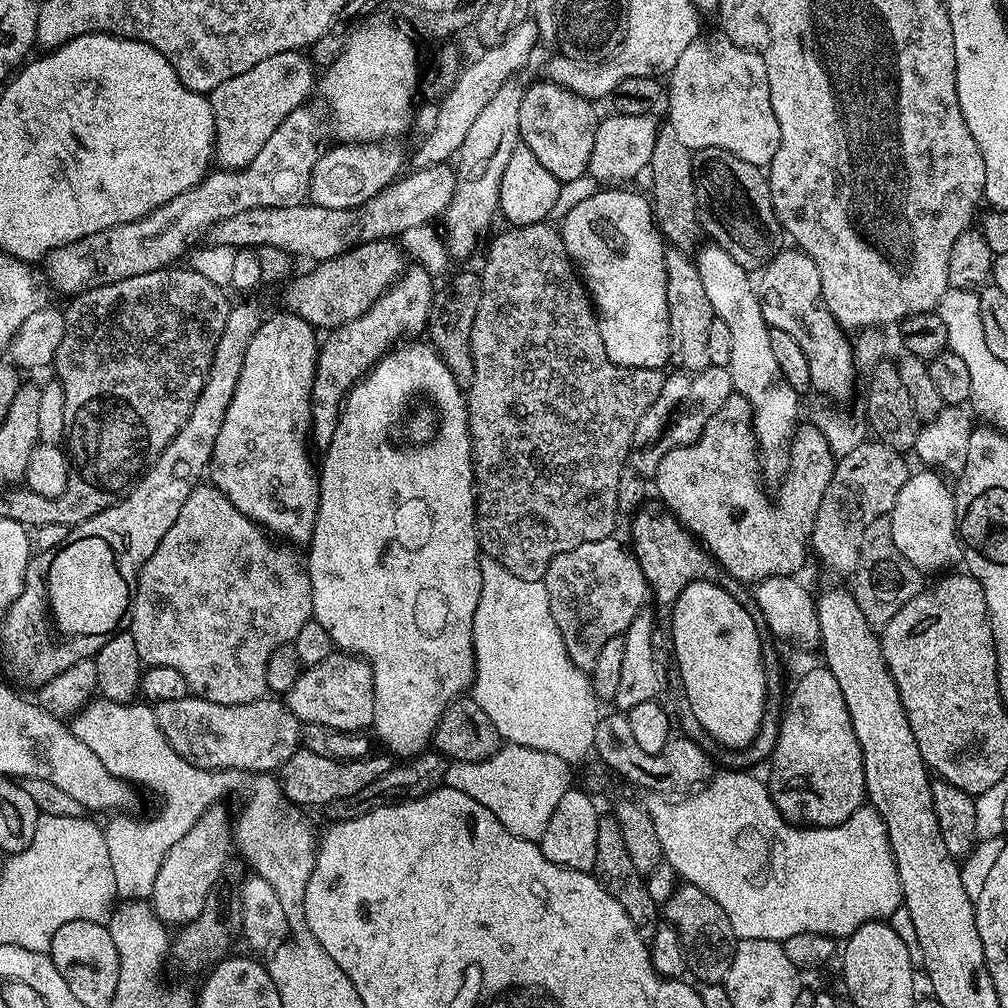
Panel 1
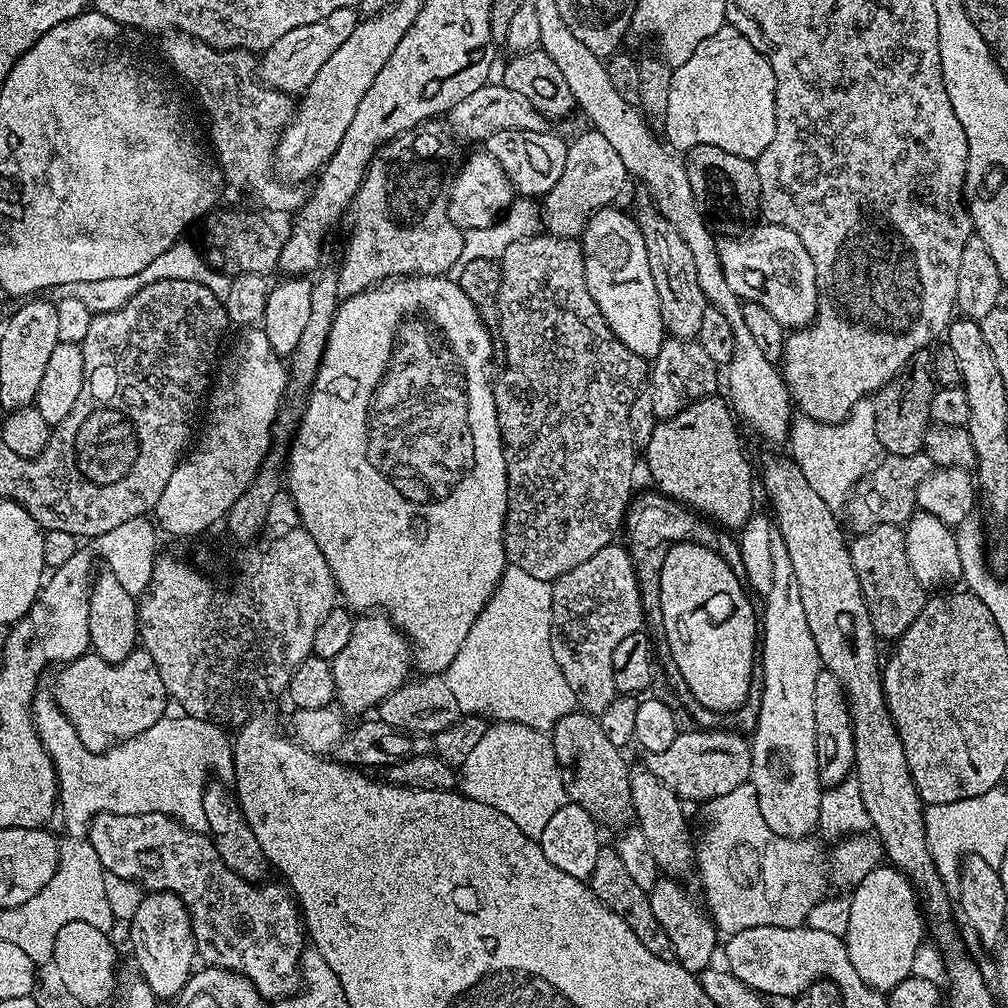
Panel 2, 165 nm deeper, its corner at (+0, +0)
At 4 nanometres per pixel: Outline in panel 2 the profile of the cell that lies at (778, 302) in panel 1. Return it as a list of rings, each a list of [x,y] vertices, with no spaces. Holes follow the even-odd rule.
[[[767,222],[756,226],[753,232],[737,240],[719,241],[722,274],[726,274],[730,290],[734,290],[741,301],[753,300],[758,302],[758,306],[766,306],[766,310],[770,310],[785,329],[803,330],[816,317],[820,297],[814,262],[810,254],[806,254],[806,246],[802,246],[802,238],[798,238],[794,230]]]

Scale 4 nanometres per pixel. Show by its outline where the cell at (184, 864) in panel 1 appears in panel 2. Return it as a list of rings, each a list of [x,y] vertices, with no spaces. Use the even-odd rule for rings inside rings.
[[[173,892],[145,895],[142,906],[138,906],[138,914],[134,914],[127,928],[139,975],[148,983],[157,1001],[175,1000],[194,971],[192,963],[198,960],[188,907]]]

